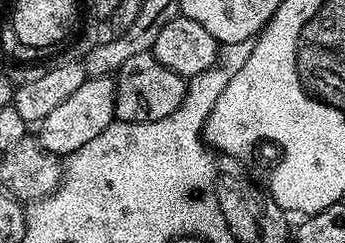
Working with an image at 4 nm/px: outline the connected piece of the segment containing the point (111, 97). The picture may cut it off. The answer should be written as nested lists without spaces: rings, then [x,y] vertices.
[[[111,76],[89,78],[61,106],[56,106],[50,114],[38,121],[37,139],[42,148],[60,158],[66,158],[72,152],[81,150],[85,142],[93,142],[101,130],[105,130],[115,120],[115,82]]]

